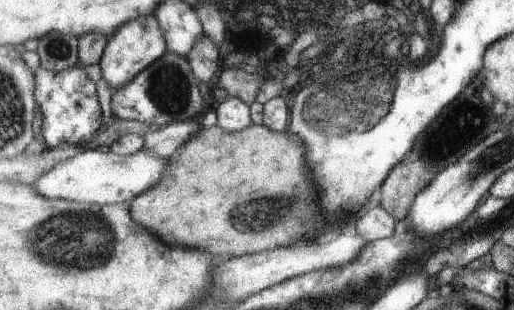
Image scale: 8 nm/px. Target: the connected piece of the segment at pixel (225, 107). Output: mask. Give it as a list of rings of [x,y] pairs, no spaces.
[[[230,96],[220,101],[215,111],[218,117],[217,126],[224,131],[236,133],[253,124],[252,108],[238,97]]]

